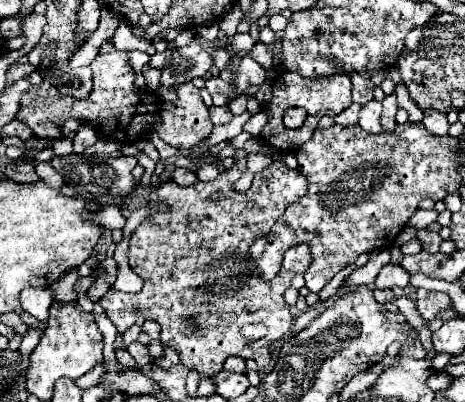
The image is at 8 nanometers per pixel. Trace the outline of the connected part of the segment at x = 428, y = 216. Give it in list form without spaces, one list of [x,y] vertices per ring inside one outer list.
[[[418,209],[416,215],[412,215],[412,219],[408,221],[408,225],[414,227],[414,229],[426,229],[430,223],[436,221],[436,217],[438,217],[436,211],[422,211],[422,209]]]

